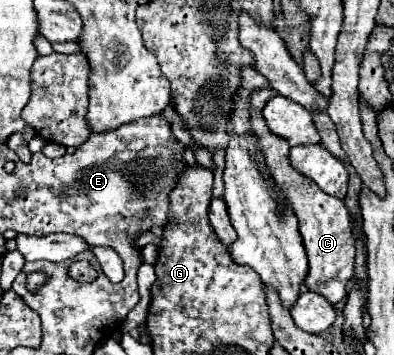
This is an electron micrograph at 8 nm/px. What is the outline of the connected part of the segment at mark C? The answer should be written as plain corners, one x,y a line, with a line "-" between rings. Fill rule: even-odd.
256,90
250,94
250,130
258,136
258,146
266,158
266,166
270,170
270,176
276,180
276,184
284,190
286,198
290,200
290,206
298,218
298,230
308,254
308,276
306,286
312,292
318,292
326,296
332,304
340,302
346,296
346,284
354,276
354,234
350,216
346,210
346,204
340,198
334,198
326,194
324,190
318,190
310,178
298,174
294,166
290,166
290,144
284,138
278,138
270,132
266,126
266,120
262,118
262,106
268,102
268,98
274,96
274,90

